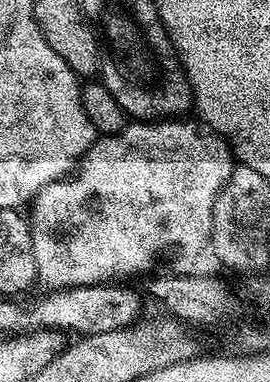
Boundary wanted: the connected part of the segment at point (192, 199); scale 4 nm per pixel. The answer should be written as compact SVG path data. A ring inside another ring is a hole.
M159 119L157 121L152 121L149 123L130 123L127 124L125 129L120 130L118 133L111 133L109 135L102 135L95 140L94 146L86 152L86 156L82 158L80 164L77 166L76 174L78 173L78 178L75 181L70 181L71 179L63 179L61 181L53 181L48 183L42 188L39 193L37 193L32 202L32 208L34 210L28 213L28 220L30 223L30 230L32 231L32 251L36 251L36 263L38 267L38 275L41 284L49 287L51 290L56 289L71 289L74 285L100 285L103 283L113 282L115 279L122 279L118 277L126 277L129 273L142 273L145 274L150 264L154 261L154 256L157 253L162 253L165 249L179 249L182 253L198 253L203 248L204 250L209 246L210 243L210 232L212 231L212 215L214 214L214 205L218 201L218 196L220 195L222 188L227 185L231 177L234 175L234 167L236 164L236 154L227 138L223 137L221 133L215 133L211 131L205 124L199 123L197 120L186 121L190 119Z

